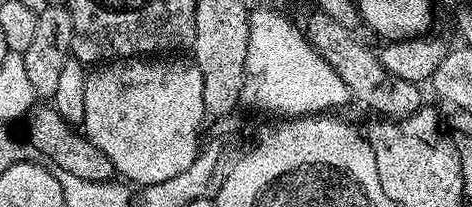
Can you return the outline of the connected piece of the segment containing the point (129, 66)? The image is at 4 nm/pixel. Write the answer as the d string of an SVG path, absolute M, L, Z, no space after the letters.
M122 58L85 78L81 115L85 136L111 158L126 181L134 180L137 186L183 174L199 151L197 130L206 117L203 77L192 59L177 59L181 58Z

